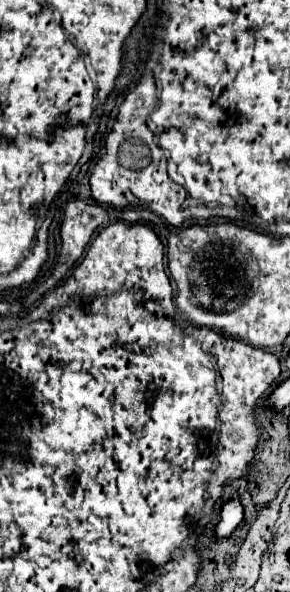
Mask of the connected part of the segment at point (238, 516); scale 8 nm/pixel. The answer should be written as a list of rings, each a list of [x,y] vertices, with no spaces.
[[[232,497],[228,499],[222,509],[220,509],[220,521],[214,527],[214,539],[228,539],[244,521],[244,505],[240,501],[240,497]]]

